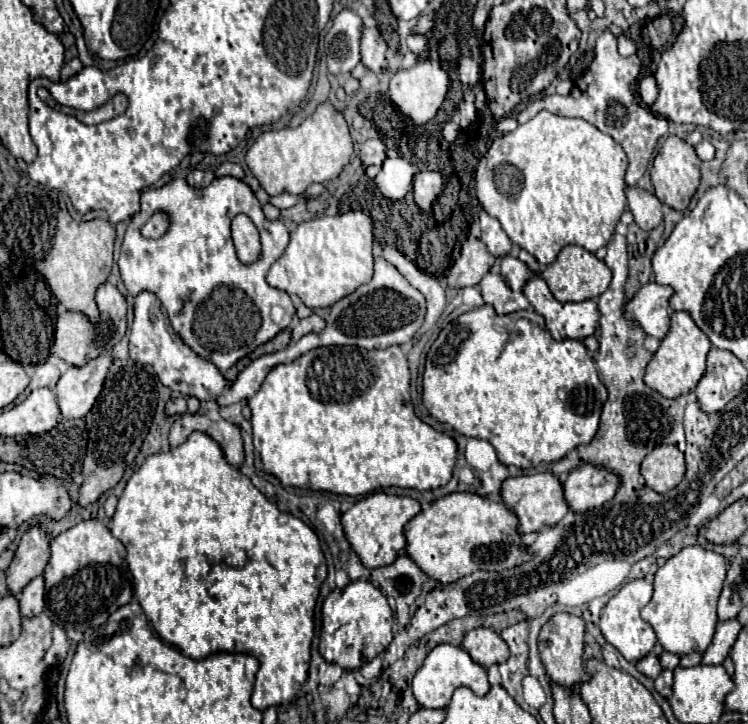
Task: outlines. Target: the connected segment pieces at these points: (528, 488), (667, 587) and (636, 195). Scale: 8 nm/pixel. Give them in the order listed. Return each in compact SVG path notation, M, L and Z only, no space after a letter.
M542 472L542 474L532 474L532 476L518 476L518 478L508 478L502 484L502 500L508 508L512 508L520 520L520 532L538 532L542 526L554 526L558 524L568 508L568 502L564 498L564 486L554 476L552 472Z
M702 546L682 548L662 568L658 568L654 578L654 596L640 614L654 628L658 642L666 652L684 656L690 652L704 652L708 648L716 628L716 602L726 570L726 558Z
M628 186L626 198L628 208L634 214L634 222L642 230L654 230L662 224L662 218L664 218L662 204L654 194L650 194L638 186Z

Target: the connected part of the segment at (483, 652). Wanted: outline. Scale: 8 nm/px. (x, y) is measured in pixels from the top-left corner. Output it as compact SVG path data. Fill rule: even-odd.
M488 628L470 630L464 636L462 646L472 656L472 660L478 662L480 666L500 664L510 656L508 644L494 630L488 630Z

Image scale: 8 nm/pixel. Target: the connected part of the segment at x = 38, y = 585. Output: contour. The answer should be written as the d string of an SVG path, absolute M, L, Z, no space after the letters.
M36 576L28 582L28 586L18 594L18 602L22 616L38 616L44 610L44 576Z

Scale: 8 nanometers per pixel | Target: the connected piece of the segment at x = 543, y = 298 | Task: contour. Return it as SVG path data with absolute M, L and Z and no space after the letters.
M532 278L524 286L524 296L534 306L534 310L544 316L546 328L556 340L584 340L594 336L600 324L596 300L562 304L552 296L548 284L542 278Z

